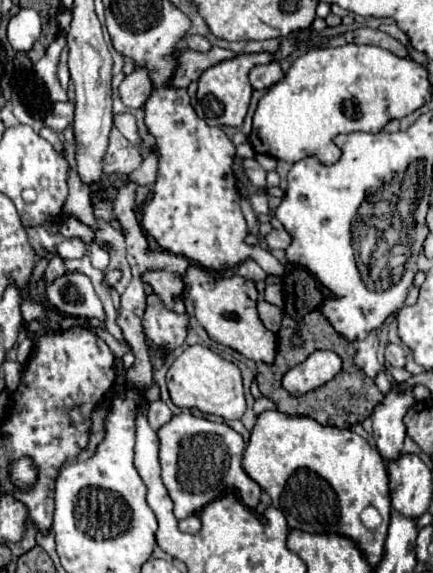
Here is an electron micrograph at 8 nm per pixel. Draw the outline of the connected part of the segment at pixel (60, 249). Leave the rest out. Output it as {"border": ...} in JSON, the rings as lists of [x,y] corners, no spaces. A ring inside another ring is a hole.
{"border":[[[71,237],[71,239],[65,239],[57,245],[57,253],[59,257],[63,259],[77,259],[77,257],[83,257],[87,253],[87,243],[79,237]]]}

